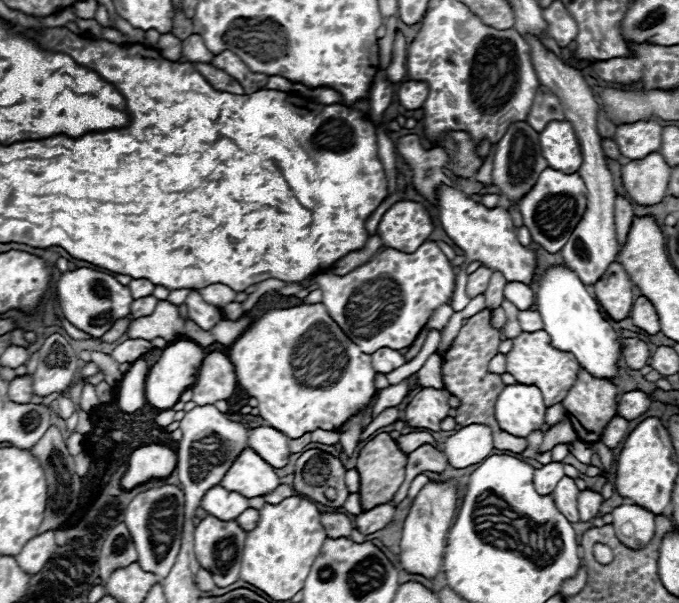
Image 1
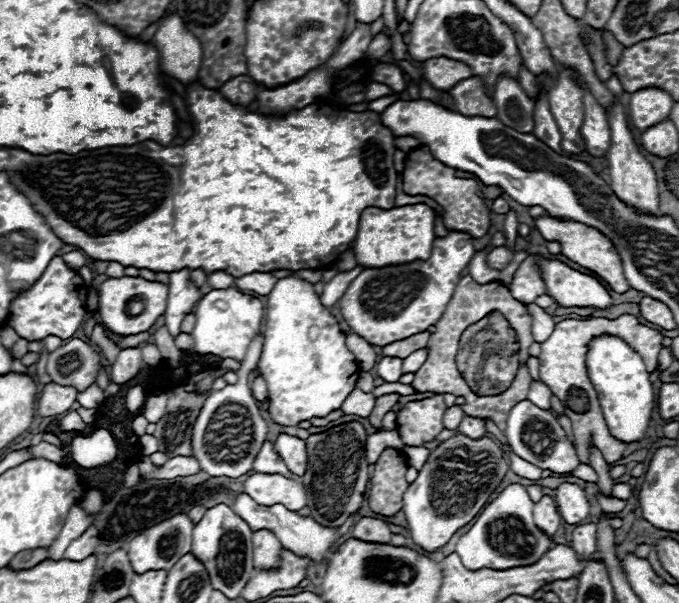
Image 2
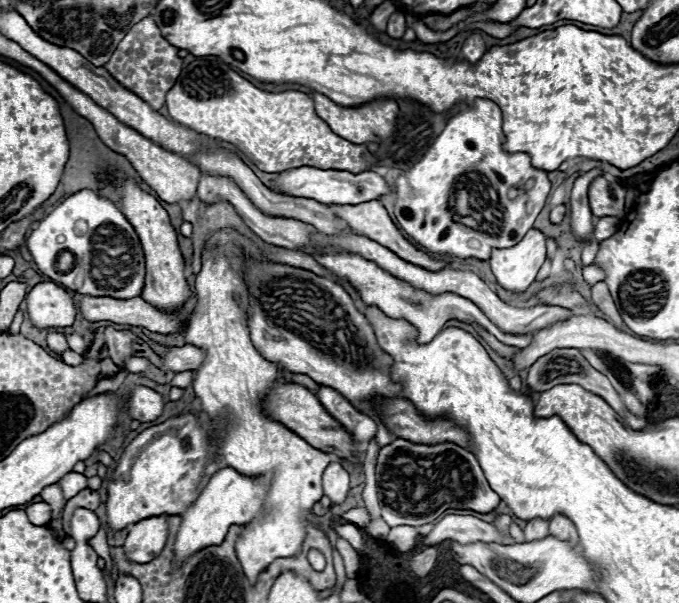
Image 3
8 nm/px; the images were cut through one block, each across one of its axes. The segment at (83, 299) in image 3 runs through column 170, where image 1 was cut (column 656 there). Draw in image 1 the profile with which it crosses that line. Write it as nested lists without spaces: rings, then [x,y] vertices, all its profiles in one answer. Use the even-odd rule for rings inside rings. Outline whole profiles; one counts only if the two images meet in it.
[[[645,296],[638,297],[633,303],[630,318],[634,320],[634,324],[642,330],[646,330],[648,334],[658,334],[660,332],[660,322],[658,322],[658,314],[654,310],[652,302]]]

